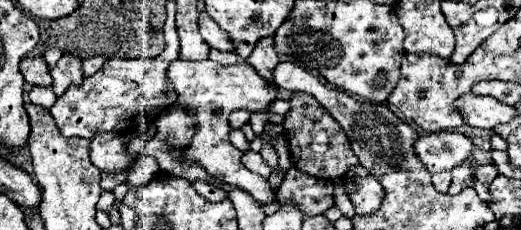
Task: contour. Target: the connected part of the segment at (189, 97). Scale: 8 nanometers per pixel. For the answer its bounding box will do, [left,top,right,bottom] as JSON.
[168,61,276,203]

